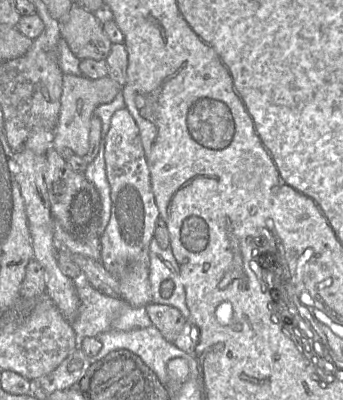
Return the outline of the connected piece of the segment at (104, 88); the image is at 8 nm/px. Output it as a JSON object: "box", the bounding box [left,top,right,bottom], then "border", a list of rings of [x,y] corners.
{"box":[51,74,122,157],"border":[[[63,74],[62,79],[60,112],[51,147],[56,151],[68,147],[75,155],[84,157],[89,150],[90,125],[94,110],[102,104],[112,102],[122,88],[108,76],[93,80],[82,75]]]}

